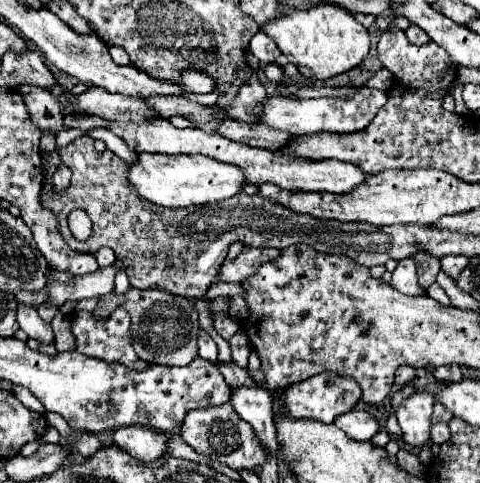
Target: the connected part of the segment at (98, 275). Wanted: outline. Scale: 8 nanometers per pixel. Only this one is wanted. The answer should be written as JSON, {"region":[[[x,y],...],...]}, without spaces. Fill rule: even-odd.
{"region":[[[117,259],[113,265],[109,267],[99,267],[93,273],[87,275],[79,275],[73,277],[69,283],[51,283],[49,285],[49,299],[55,301],[57,305],[63,305],[65,301],[79,301],[85,297],[101,297],[113,291],[113,279],[117,275],[117,271],[125,269],[123,259]]]}

